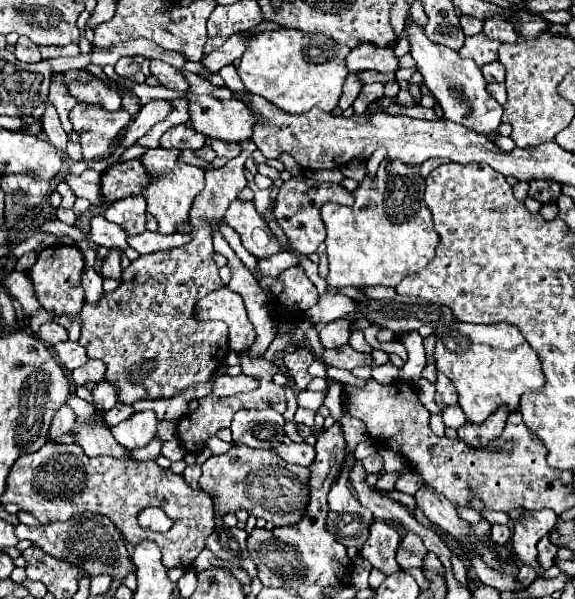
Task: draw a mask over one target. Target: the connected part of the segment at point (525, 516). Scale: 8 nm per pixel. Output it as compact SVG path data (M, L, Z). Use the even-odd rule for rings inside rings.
M532 510L522 512L522 516L514 524L512 534L512 550L516 552L518 562L530 564L536 568L536 572L542 576L544 568L540 568L536 560L536 544L542 536L550 532L550 528L556 524L558 516L552 510Z

